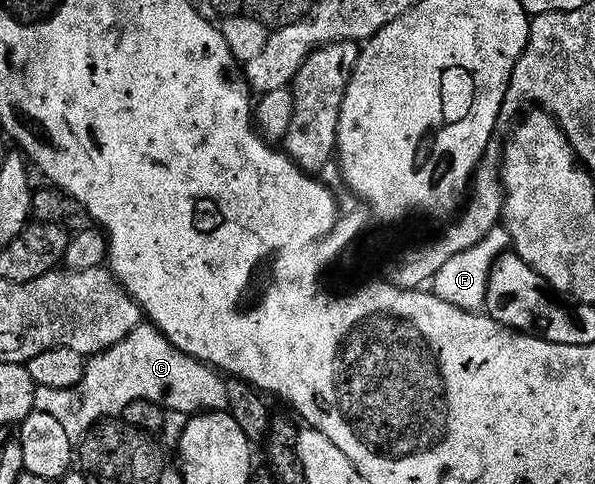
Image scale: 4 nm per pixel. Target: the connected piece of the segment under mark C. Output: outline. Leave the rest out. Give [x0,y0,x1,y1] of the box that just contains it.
[33,322,229,444]

